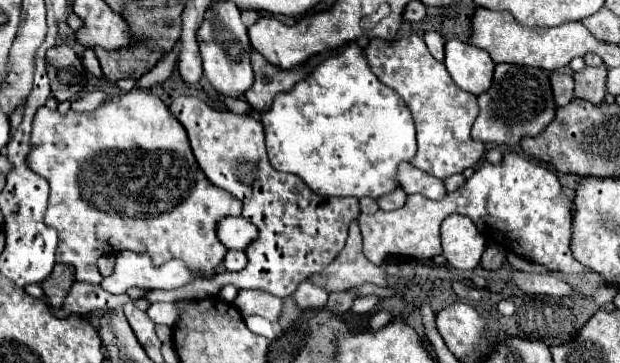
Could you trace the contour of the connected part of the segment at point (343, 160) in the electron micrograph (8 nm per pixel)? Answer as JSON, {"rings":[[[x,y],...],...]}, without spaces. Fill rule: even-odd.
{"rings":[[[350,42],[338,56],[320,62],[306,80],[300,80],[290,92],[274,98],[268,112],[262,112],[270,164],[280,172],[300,176],[316,194],[380,198],[398,188],[398,164],[416,154],[416,128],[404,100],[382,84],[356,42]]]}

